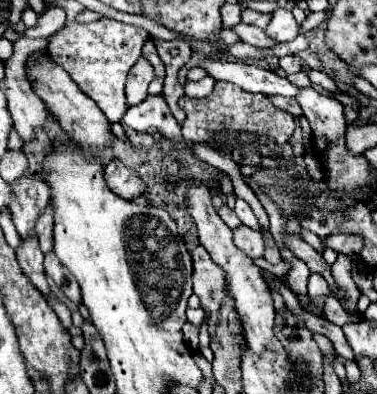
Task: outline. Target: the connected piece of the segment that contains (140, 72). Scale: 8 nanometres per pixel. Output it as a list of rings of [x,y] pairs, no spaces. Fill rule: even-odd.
[[[140,57],[138,63],[130,69],[128,81],[126,81],[126,103],[128,103],[128,107],[142,103],[142,99],[148,95],[148,85],[152,79],[154,79],[152,65],[144,57]]]

